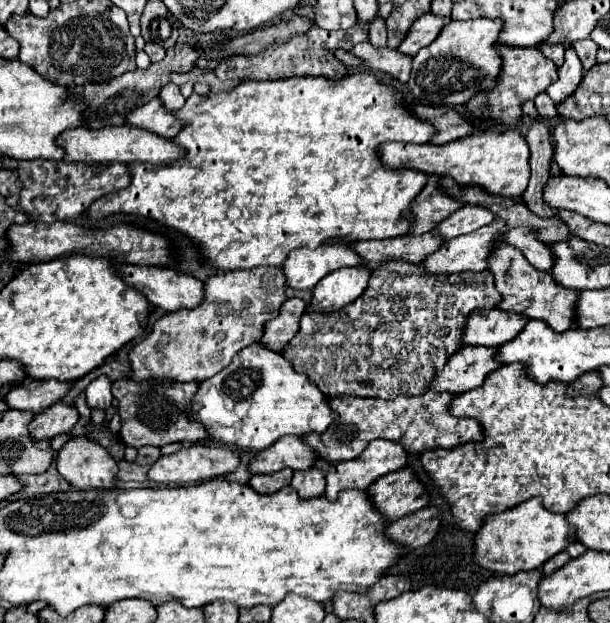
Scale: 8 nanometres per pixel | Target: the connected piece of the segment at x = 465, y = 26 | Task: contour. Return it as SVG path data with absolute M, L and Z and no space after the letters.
M476 18L468 22L450 22L440 36L414 56L408 88L418 104L434 104L458 108L478 92L488 92L496 86L502 72L502 58L496 42L502 30L500 18Z

